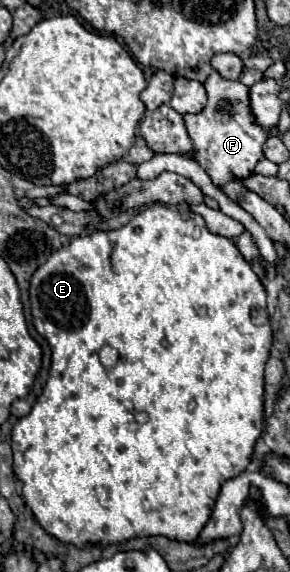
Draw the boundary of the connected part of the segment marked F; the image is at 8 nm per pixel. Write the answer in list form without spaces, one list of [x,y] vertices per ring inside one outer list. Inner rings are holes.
[[[212,72],[204,88],[208,94],[206,108],[200,114],[186,114],[184,124],[196,146],[196,162],[208,172],[212,182],[222,188],[226,182],[248,178],[254,172],[256,162],[264,158],[262,144],[268,140],[268,132],[250,122],[248,86]]]

